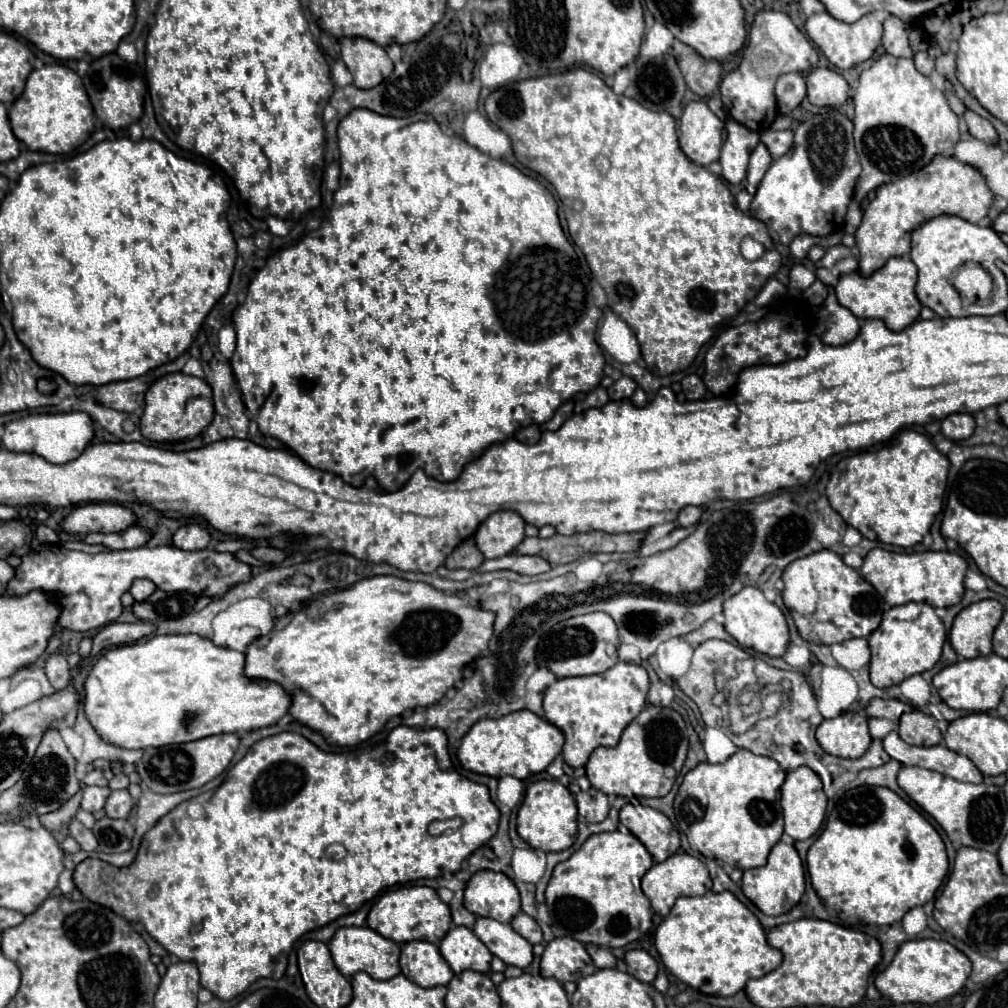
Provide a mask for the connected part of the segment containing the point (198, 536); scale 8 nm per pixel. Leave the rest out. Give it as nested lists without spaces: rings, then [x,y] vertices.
[[[186,524],[174,532],[174,546],[182,550],[202,550],[210,542],[210,532],[200,524]]]

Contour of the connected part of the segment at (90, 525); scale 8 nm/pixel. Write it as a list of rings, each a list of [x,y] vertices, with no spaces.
[[[82,504],[76,506],[62,522],[62,530],[68,534],[86,536],[90,532],[122,532],[136,524],[136,516],[118,504]]]

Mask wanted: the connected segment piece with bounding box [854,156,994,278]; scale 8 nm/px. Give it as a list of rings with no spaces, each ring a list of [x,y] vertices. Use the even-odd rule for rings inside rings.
[[[936,156],[924,170],[912,172],[898,182],[884,184],[876,190],[876,198],[864,210],[864,220],[858,226],[854,238],[858,246],[858,272],[868,278],[880,270],[894,256],[910,254],[910,234],[916,226],[940,216],[954,214],[972,224],[978,224],[988,216],[994,194],[988,190],[988,184],[980,172],[968,164],[958,162],[956,158]]]

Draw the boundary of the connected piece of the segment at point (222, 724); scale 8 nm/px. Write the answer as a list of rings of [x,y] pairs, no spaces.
[[[198,634],[154,636],[144,642],[106,650],[90,668],[84,682],[84,714],[96,734],[128,750],[160,748],[208,738],[224,732],[250,732],[276,724],[290,708],[290,696],[280,684],[244,676],[244,654],[214,646]]]

